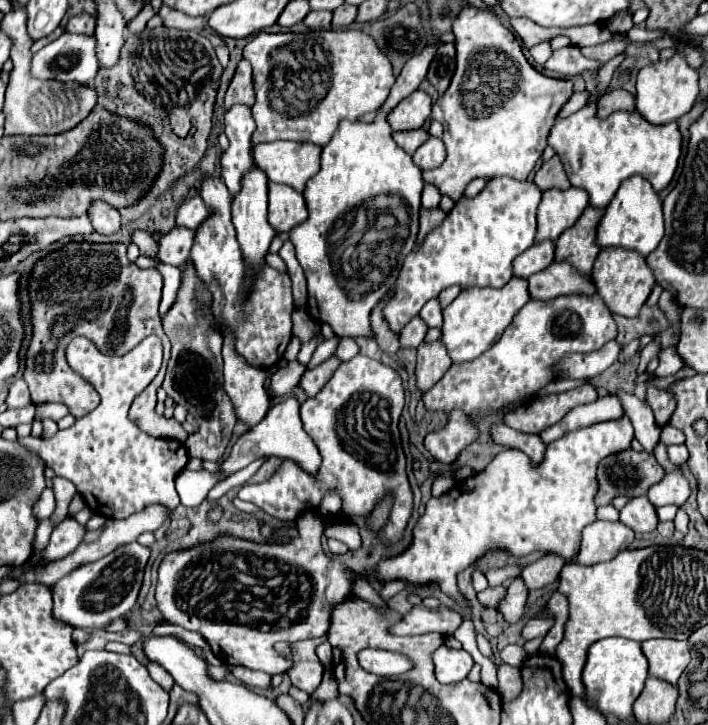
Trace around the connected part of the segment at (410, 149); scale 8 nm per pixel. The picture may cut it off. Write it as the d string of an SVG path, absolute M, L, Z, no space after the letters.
M422 128L408 130L408 132L392 132L392 138L402 150L406 150L408 154L414 154L428 140L428 132Z

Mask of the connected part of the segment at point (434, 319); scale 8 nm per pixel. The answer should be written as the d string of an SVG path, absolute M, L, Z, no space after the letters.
M432 298L430 302L424 304L424 308L420 310L420 318L424 320L424 324L428 328L440 328L442 326L442 310L436 298Z

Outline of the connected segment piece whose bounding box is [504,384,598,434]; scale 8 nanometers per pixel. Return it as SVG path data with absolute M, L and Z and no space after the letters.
M586 384L582 388L568 390L562 394L548 394L548 396L534 398L534 402L530 402L530 408L506 414L504 420L514 430L528 432L528 434L540 434L548 426L560 422L572 408L580 404L590 404L596 398L598 394L594 386Z

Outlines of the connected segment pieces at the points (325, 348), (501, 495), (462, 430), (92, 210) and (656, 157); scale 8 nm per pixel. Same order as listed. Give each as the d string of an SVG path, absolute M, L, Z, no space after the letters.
M332 336L332 338L328 338L328 340L324 340L322 344L318 344L318 348L314 350L314 354L312 354L312 360L308 362L308 366L306 366L306 370L312 370L312 368L316 368L316 366L320 366L322 362L326 362L332 354L336 354L336 348L338 348L338 344L340 344L340 336Z
M630 418L600 422L554 440L546 448L542 466L530 466L524 452L516 448L502 450L486 470L472 478L456 482L444 496L430 498L424 516L420 516L414 528L414 540L410 548L392 558L382 560L376 566L376 578L386 582L402 578L410 584L438 582L440 590L453 598L462 610L462 624L454 632L454 638L462 642L462 648L472 654L474 662L482 666L480 678L486 686L496 688L496 666L492 660L480 654L474 640L474 624L470 604L457 586L456 574L472 566L484 552L504 548L516 558L528 556L534 550L546 550L560 554L566 560L578 552L580 530L592 524L594 518L594 494L598 490L596 464L618 450L630 448L634 438L634 426Z
M450 414L450 422L440 432L428 434L424 444L436 460L444 464L454 464L460 450L466 448L466 444L470 444L474 438L474 422L470 422L466 414Z
M94 200L94 202L90 204L90 208L88 208L88 218L90 218L94 230L100 232L100 234L112 234L112 232L116 232L116 230L120 228L120 224L122 224L118 210L116 210L114 206L102 202L102 200L100 200L100 202Z
M590 102L582 110L558 118L548 136L548 146L552 146L556 156L562 160L570 184L584 188L590 196L590 206L594 208L606 208L622 180L630 176L642 176L656 192L662 192L670 184L682 152L678 124L654 126L646 122L637 110L614 112L608 118L598 118L596 112L596 102Z

